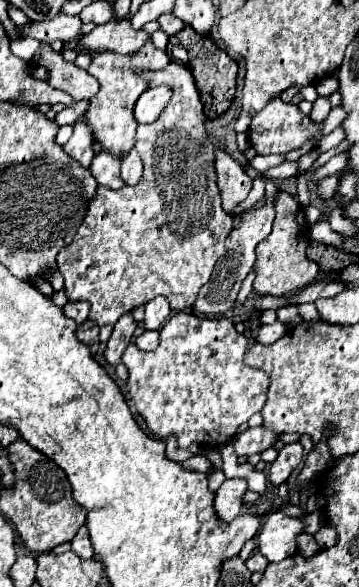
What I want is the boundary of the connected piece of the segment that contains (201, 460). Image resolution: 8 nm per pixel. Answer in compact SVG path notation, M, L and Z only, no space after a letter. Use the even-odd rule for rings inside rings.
M202 455L190 457L180 464L184 469L200 471L202 473L208 473L212 468L210 460Z

